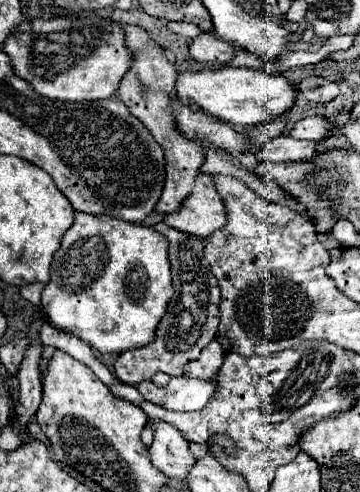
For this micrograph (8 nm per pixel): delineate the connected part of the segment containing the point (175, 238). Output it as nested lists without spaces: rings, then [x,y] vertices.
[[[164,222],[154,226],[160,234],[164,234],[170,242],[170,264],[172,264],[172,282],[174,296],[168,302],[166,314],[162,316],[156,336],[150,344],[134,350],[126,350],[114,362],[114,374],[124,384],[136,386],[142,380],[152,380],[154,374],[164,372],[170,376],[182,376],[186,362],[192,362],[200,356],[200,350],[208,346],[210,340],[216,338],[218,332],[218,304],[220,304],[220,288],[216,276],[212,274],[208,262],[204,260],[204,240],[192,238],[190,234],[178,232]]]

